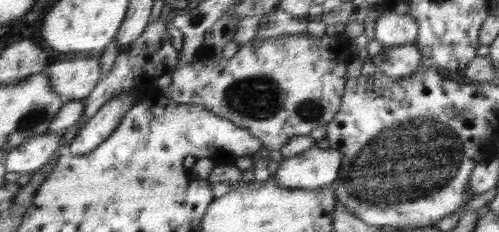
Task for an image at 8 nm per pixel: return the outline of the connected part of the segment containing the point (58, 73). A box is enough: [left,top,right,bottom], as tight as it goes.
[44,57,102,103]

